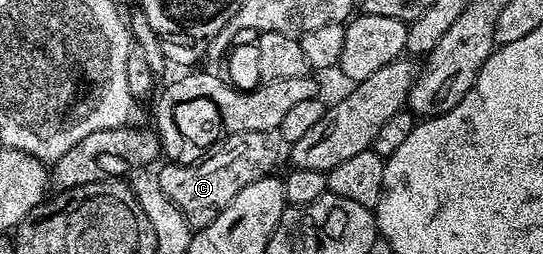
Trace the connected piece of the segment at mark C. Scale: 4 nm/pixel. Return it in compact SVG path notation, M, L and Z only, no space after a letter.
M253 130L252 132L236 132L222 141L223 149L199 160L196 164L164 163L157 175L161 182L161 190L181 210L181 214L190 222L192 229L198 230L209 226L233 198L237 198L240 190L245 190L249 182L257 182L262 176L272 175L276 171L275 163L279 155L284 155L285 145L278 130Z

